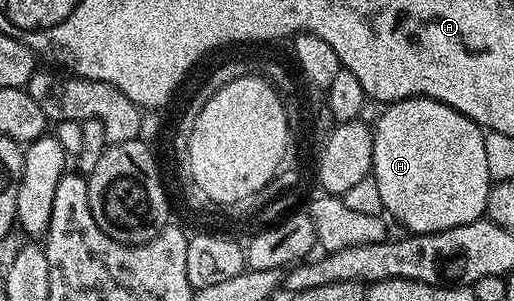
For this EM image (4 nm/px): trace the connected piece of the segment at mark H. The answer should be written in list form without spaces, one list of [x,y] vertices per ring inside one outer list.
[[[402,99],[386,104],[378,112],[373,130],[373,178],[381,192],[384,212],[401,223],[404,232],[437,233],[457,229],[457,225],[469,225],[486,216],[493,180],[485,157],[484,128],[436,99]]]

